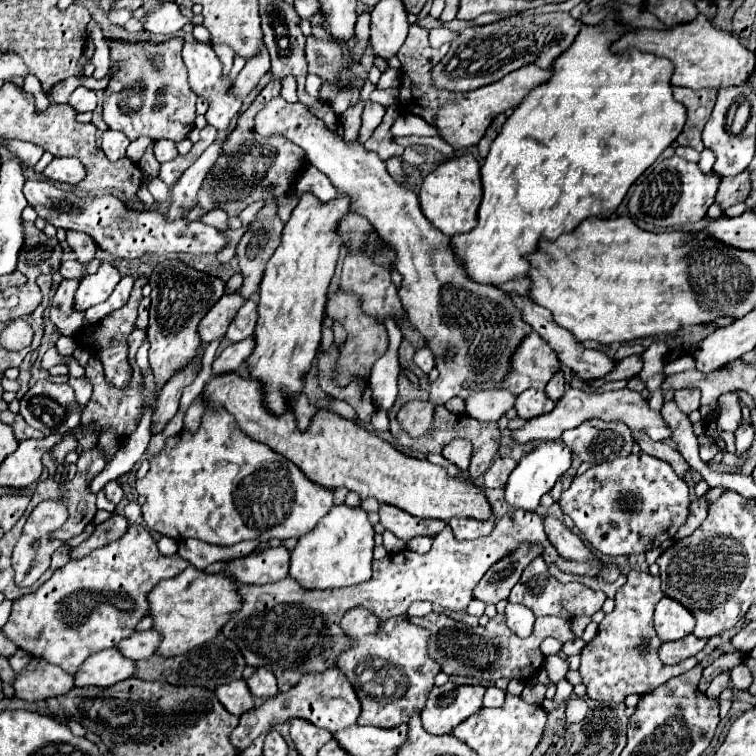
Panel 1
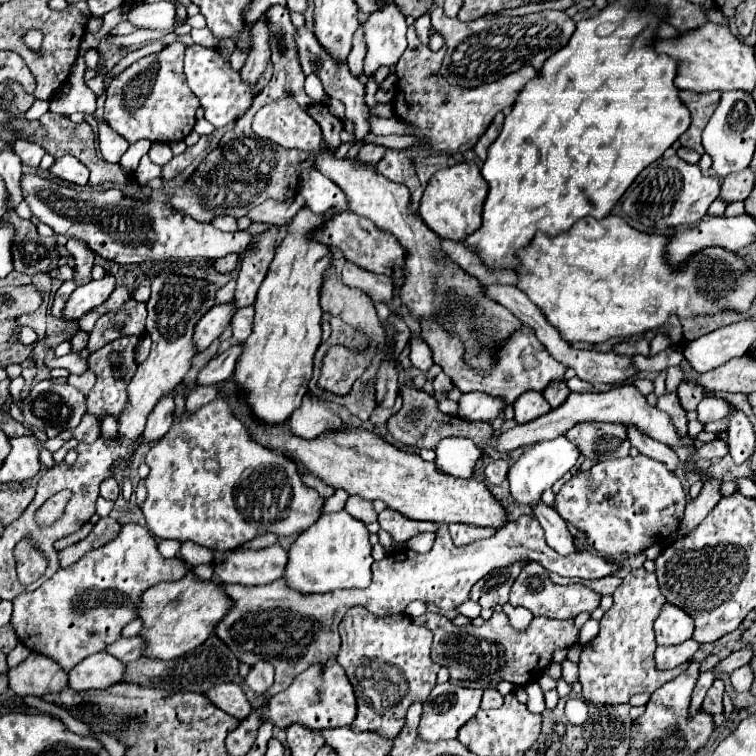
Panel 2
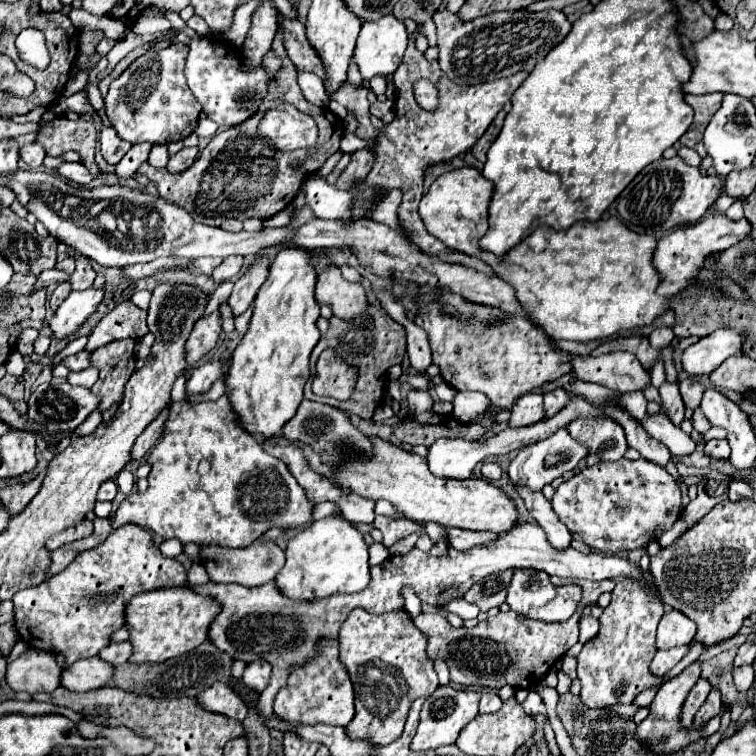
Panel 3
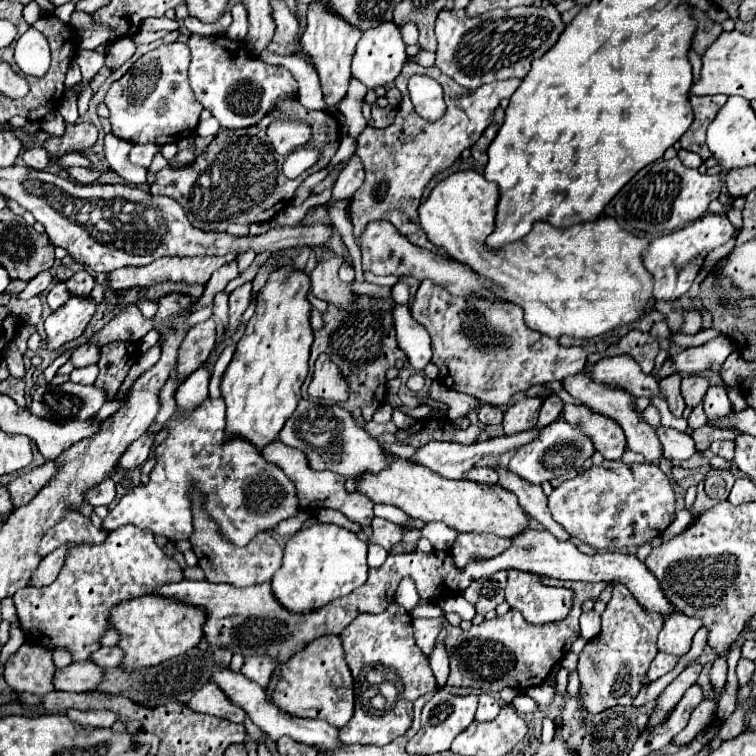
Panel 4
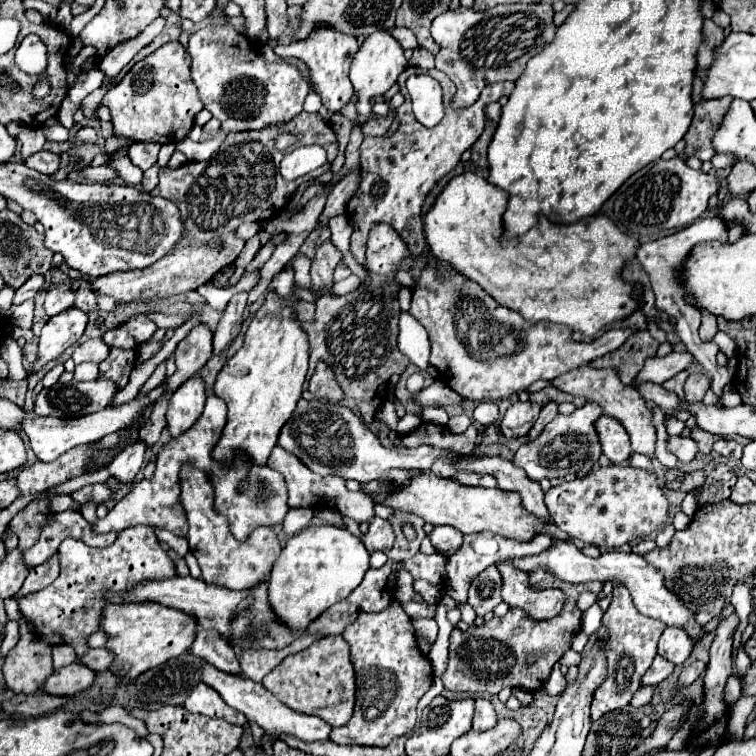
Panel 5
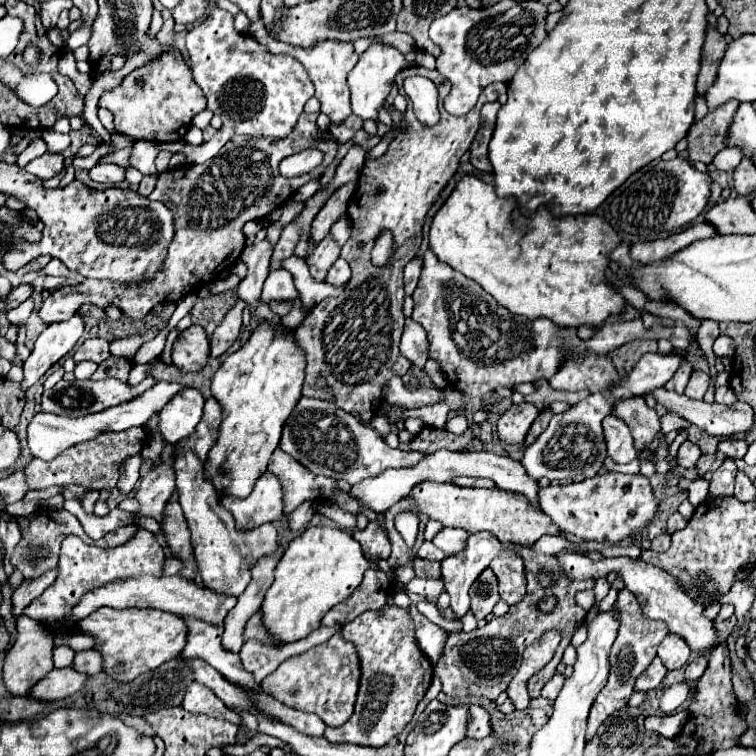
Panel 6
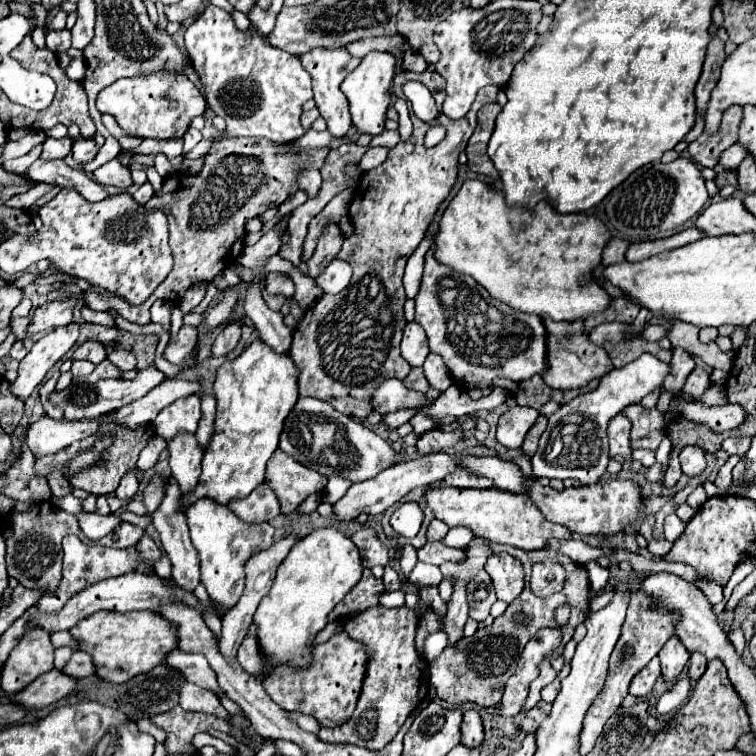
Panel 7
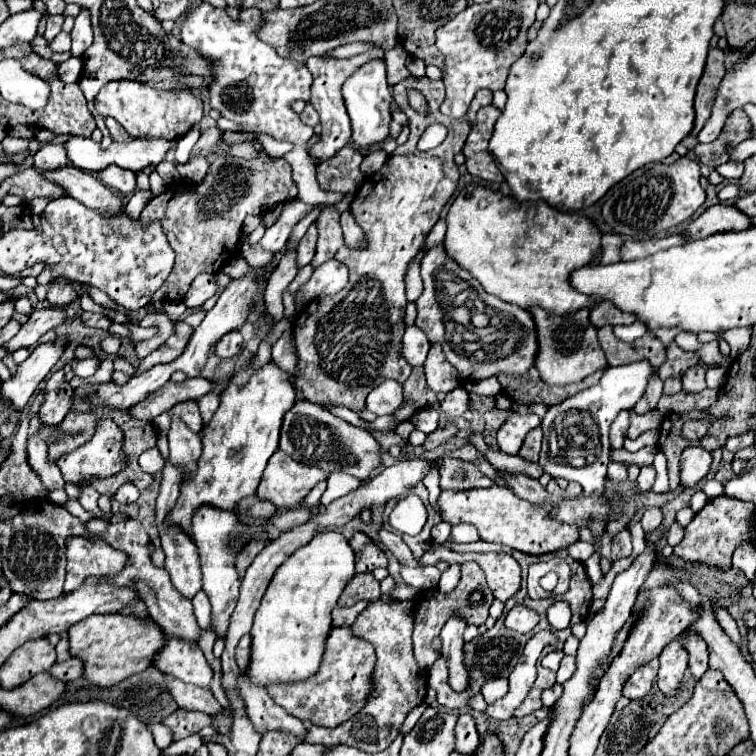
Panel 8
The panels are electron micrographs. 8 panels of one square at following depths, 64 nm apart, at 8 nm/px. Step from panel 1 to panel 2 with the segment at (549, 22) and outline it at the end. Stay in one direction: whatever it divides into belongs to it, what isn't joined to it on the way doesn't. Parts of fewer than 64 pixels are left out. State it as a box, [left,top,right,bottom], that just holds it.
[430,6,574,88]

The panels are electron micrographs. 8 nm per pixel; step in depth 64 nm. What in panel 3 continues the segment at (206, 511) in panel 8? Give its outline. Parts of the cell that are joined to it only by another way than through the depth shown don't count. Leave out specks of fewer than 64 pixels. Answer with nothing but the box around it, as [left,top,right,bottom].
[200,538,284,586]

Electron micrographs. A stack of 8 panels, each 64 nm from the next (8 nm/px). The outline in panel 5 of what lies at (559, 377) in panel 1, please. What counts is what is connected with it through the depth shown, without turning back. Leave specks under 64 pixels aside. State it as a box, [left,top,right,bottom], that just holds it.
[528,402,558,440]

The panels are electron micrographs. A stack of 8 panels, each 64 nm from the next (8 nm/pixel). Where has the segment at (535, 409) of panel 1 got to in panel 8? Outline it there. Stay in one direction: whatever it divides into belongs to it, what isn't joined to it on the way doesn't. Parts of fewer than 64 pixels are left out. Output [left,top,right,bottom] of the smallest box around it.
[498,414,540,454]

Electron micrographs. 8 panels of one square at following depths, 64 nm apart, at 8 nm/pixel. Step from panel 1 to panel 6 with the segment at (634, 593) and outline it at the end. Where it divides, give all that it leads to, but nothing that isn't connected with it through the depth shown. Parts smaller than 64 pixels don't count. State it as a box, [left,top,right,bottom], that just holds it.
[586,590,670,742]

